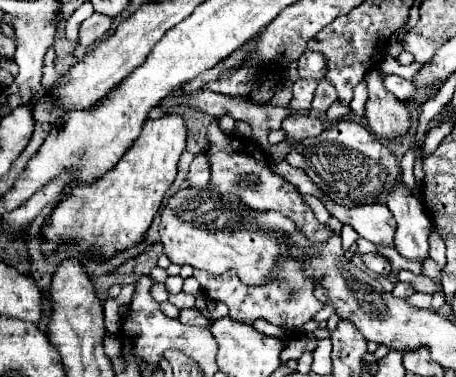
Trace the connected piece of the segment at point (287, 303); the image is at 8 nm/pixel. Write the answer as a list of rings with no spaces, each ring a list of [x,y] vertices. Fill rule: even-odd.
[[[286,259],[278,260],[278,268],[274,270],[276,276],[284,278],[284,280],[270,280],[270,282],[264,282],[264,284],[258,284],[258,286],[244,286],[242,282],[238,282],[238,276],[234,270],[228,270],[220,276],[216,274],[210,274],[210,272],[204,272],[204,270],[194,270],[194,278],[200,282],[200,286],[204,288],[204,296],[214,300],[214,302],[224,302],[228,308],[230,308],[230,318],[234,320],[244,320],[248,324],[252,324],[256,318],[266,318],[270,324],[274,326],[280,326],[284,330],[294,330],[294,332],[302,332],[302,326],[306,322],[310,322],[318,310],[322,310],[322,302],[318,302],[312,294],[312,288],[314,288],[314,280],[310,280],[306,276],[306,262],[302,260]],[[282,284],[288,284],[292,288],[292,292],[296,296],[288,296],[282,288]]]

